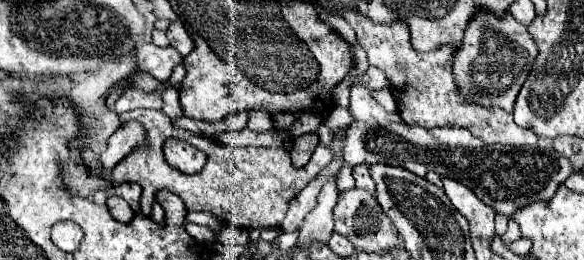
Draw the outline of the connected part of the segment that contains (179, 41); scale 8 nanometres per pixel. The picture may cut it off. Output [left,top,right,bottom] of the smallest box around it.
[166,20,194,56]

